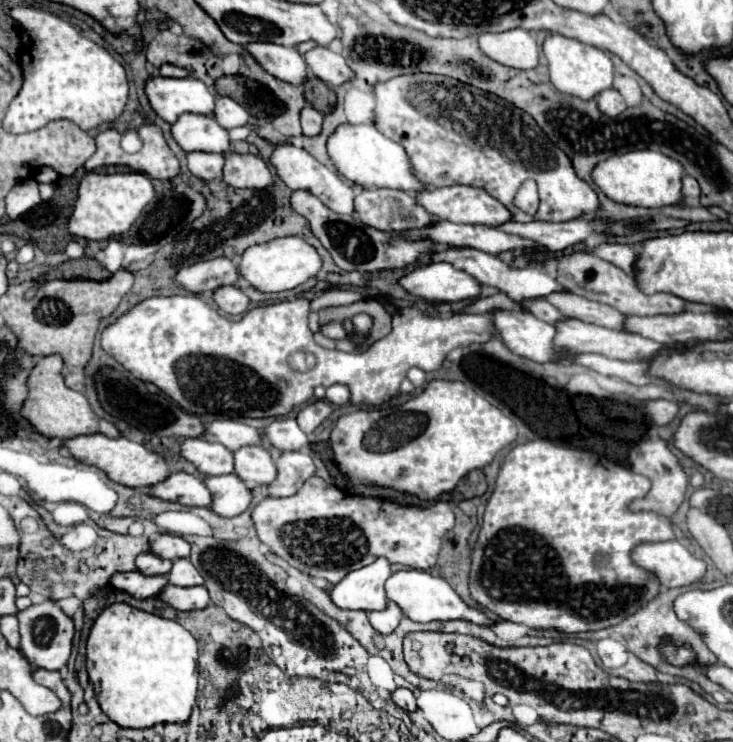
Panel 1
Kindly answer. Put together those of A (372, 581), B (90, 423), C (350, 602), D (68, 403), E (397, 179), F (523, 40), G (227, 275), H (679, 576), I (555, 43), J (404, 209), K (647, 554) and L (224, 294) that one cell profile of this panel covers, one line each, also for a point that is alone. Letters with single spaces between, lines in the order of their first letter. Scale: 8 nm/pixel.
A C
B D
E
F
G
H K
I
J
L

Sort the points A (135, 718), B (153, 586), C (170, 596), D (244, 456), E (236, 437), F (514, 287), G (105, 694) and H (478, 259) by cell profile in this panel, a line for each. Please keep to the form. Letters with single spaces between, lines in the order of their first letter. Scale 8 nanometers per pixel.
A G
B
C
D
E
F H

